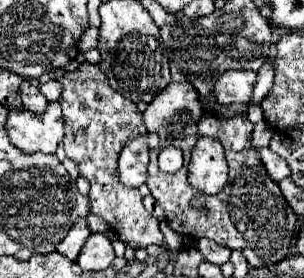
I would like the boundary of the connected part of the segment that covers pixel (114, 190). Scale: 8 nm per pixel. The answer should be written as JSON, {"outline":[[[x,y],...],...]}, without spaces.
{"outline":[[[80,64],[74,72],[58,78],[62,84],[62,112],[64,112],[64,150],[66,156],[78,164],[80,174],[90,182],[90,208],[102,216],[118,234],[122,242],[134,248],[146,248],[150,244],[162,246],[164,236],[158,228],[158,220],[142,206],[142,196],[136,188],[126,188],[118,182],[116,160],[126,144],[126,138],[134,138],[146,132],[142,112],[136,104],[122,94],[114,92],[106,74],[94,64]]]}

